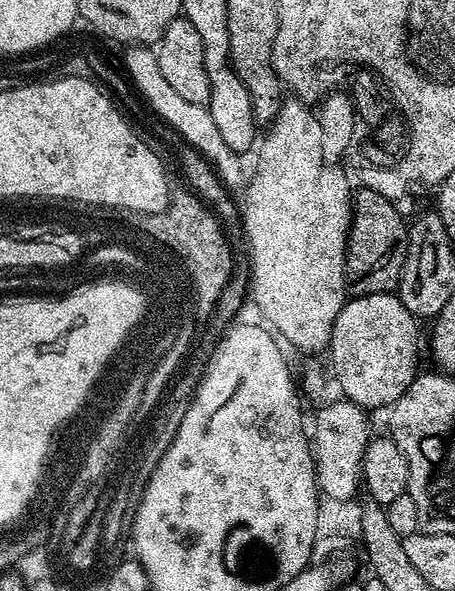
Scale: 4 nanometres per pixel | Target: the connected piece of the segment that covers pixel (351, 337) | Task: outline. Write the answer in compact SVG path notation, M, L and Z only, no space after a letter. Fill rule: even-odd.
M395 292L378 295L362 295L345 300L338 319L334 319L330 354L332 353L332 373L340 384L340 389L347 400L360 406L365 411L372 409L387 410L410 387L418 375L420 365L420 329L418 318L400 301Z

